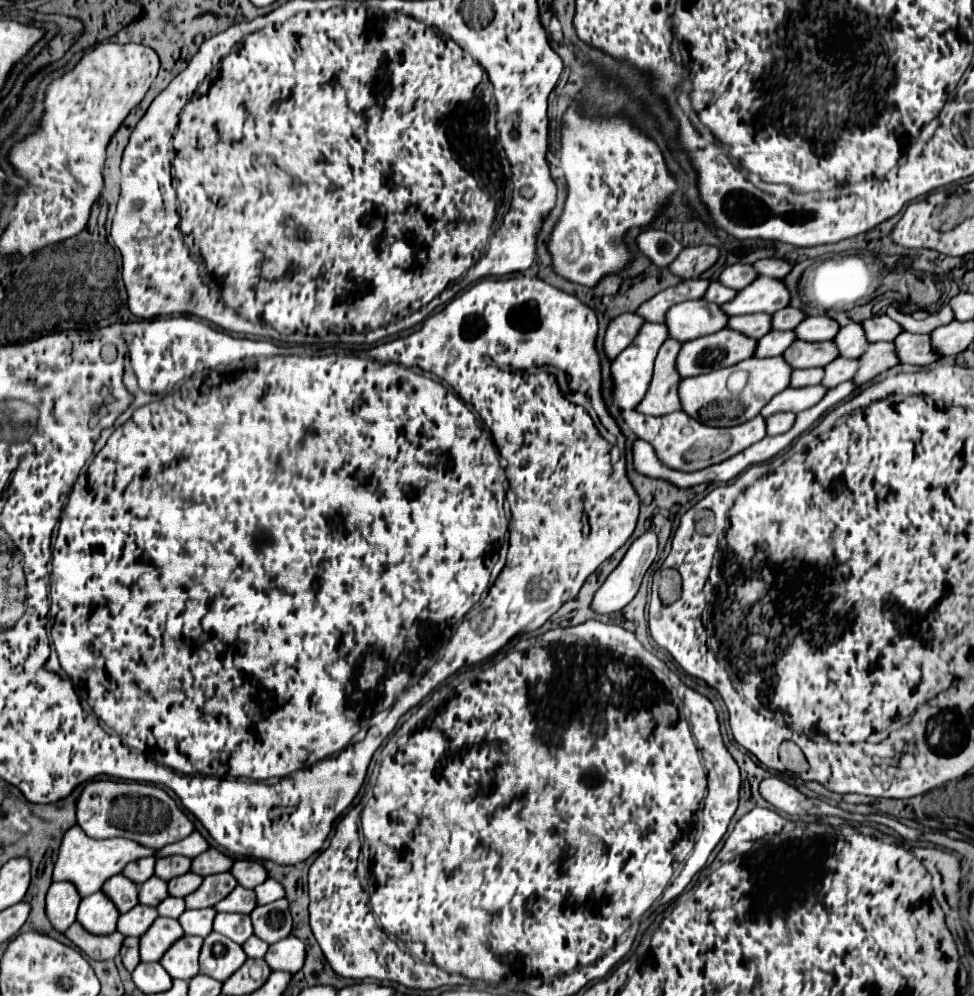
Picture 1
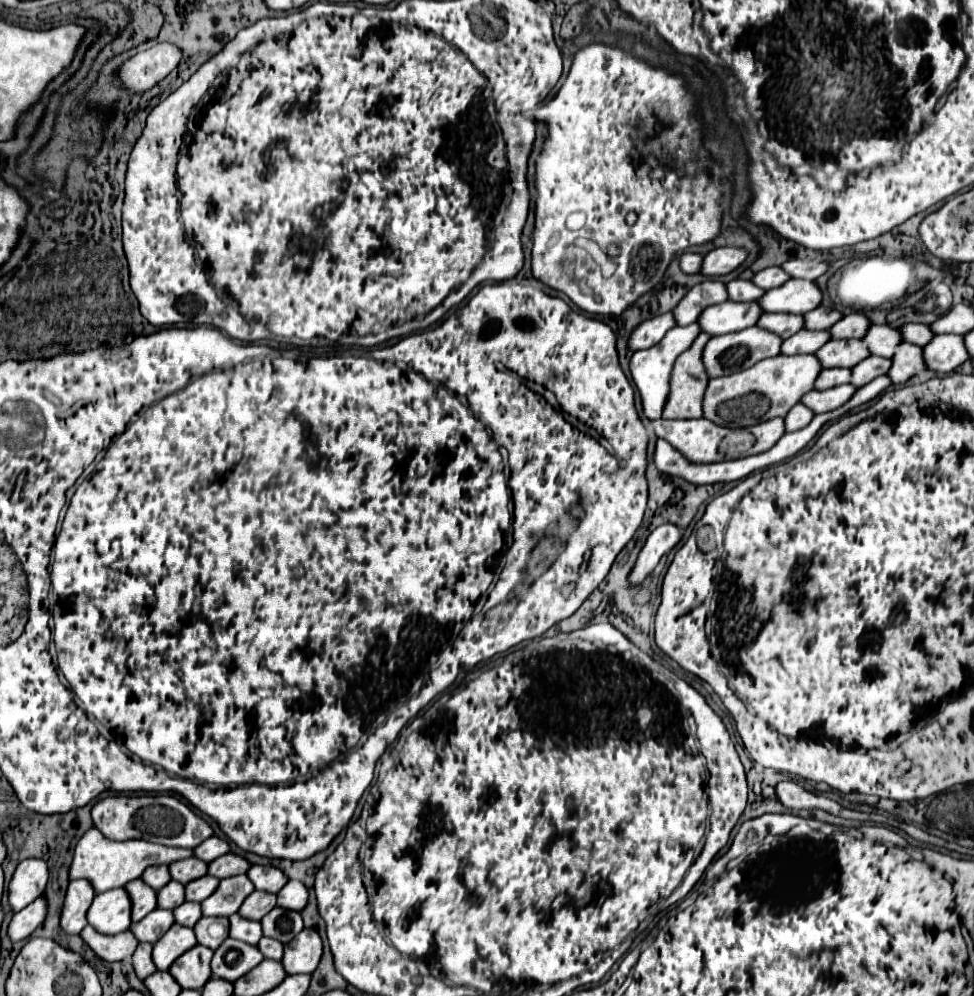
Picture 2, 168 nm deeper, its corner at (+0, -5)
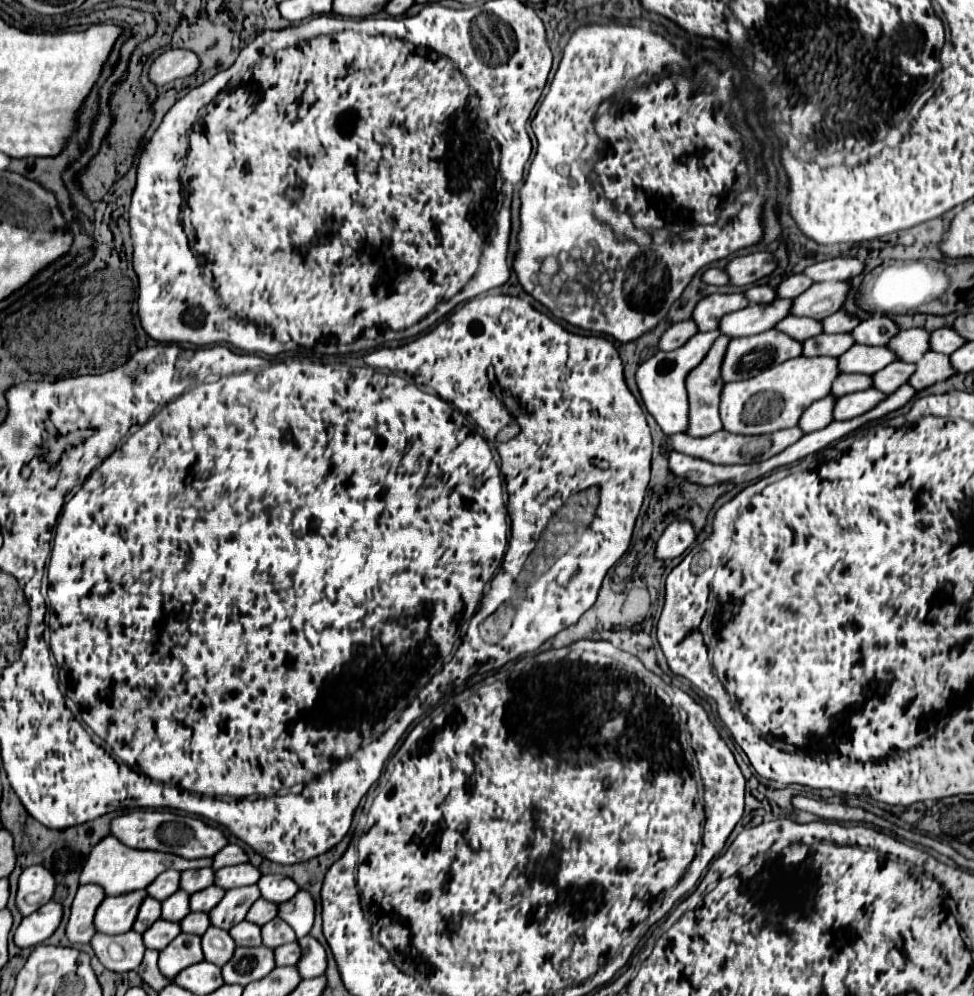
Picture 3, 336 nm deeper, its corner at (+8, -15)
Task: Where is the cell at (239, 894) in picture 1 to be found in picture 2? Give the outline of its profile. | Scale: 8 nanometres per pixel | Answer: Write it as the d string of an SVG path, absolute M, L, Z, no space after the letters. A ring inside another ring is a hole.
M253 891L247 901L241 905L239 915L249 917L253 921L261 921L261 917L265 913L269 913L273 907L277 905L277 895L275 893L267 893L267 891Z

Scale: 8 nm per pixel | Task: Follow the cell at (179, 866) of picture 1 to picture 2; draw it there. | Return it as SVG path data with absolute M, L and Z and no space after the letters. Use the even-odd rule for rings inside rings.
M191 857L191 859L183 859L183 861L175 861L169 865L171 869L171 877L183 885L187 885L189 881L195 881L203 875L207 875L207 863L197 859L197 857Z

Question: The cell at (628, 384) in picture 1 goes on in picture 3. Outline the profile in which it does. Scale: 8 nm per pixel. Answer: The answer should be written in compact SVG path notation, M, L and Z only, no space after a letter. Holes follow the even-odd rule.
M707 331L691 337L691 343L685 343L683 347L669 351L669 353L655 353L651 359L643 361L635 373L635 381L641 393L641 399L647 407L647 411L653 415L657 425L665 435L671 433L685 433L687 429L687 391L685 391L685 377L687 373L701 363L713 341L719 337L719 331Z

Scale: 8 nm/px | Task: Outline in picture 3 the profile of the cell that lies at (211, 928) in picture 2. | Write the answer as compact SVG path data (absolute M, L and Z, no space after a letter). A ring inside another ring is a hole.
M209 927L203 935L201 935L201 947L203 947L203 955L205 961L215 963L215 965L223 965L231 959L235 943L231 939L231 935L225 929L217 929L217 927Z

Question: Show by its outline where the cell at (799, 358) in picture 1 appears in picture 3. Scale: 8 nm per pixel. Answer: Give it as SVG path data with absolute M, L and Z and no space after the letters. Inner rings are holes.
M853 345L849 351L837 357L841 373L867 373L873 375L875 371L883 369L885 365L895 361L895 355L887 347L867 347L867 345Z

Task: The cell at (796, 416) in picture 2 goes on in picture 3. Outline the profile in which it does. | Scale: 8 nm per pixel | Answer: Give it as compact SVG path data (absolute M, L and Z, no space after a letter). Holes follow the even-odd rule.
M823 397L823 399L815 401L811 407L807 407L807 411L803 411L803 415L799 417L799 423L797 423L799 429L803 433L811 433L811 431L827 427L833 421L833 417L831 417L833 403L835 403L833 397Z

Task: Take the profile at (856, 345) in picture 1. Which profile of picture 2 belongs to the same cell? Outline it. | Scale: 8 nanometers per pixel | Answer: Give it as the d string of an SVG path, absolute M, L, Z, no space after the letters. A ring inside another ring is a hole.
M873 325L871 333L867 333L867 337L863 341L867 341L867 345L871 345L873 355L893 357L897 347L903 343L903 335L899 329L895 329L891 325Z

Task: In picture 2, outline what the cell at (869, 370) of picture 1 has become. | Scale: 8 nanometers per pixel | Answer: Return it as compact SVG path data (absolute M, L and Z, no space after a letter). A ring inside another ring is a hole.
M903 343L899 347L899 353L895 353L893 357L891 373L887 375L893 379L895 385L901 385L925 369L927 365L923 359L923 347L913 345L913 343Z

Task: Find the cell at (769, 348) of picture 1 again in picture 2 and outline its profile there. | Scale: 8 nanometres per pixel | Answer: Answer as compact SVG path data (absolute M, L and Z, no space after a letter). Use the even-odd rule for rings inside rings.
M803 329L803 331L795 333L795 337L789 337L789 339L783 341L783 355L815 353L827 341L831 341L831 333L829 331L809 331L809 329Z

